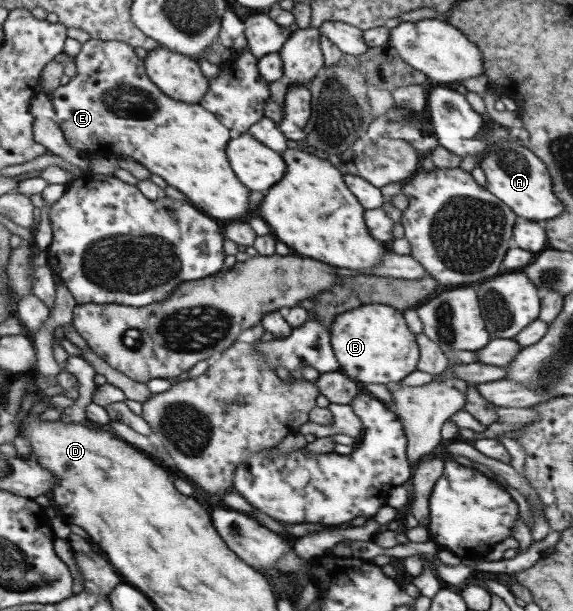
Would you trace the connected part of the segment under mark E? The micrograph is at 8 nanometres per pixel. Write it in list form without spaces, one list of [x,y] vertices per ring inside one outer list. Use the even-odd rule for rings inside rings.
[[[89,38],[72,58],[74,76],[48,93],[55,115],[61,118],[59,128],[63,138],[72,149],[87,157],[134,159],[150,173],[162,177],[170,187],[184,193],[194,208],[208,217],[238,221],[248,215],[248,189],[234,177],[224,155],[230,133],[216,121],[215,115],[200,104],[184,103],[164,95],[149,80],[143,60],[138,59],[134,49],[126,43]]]

